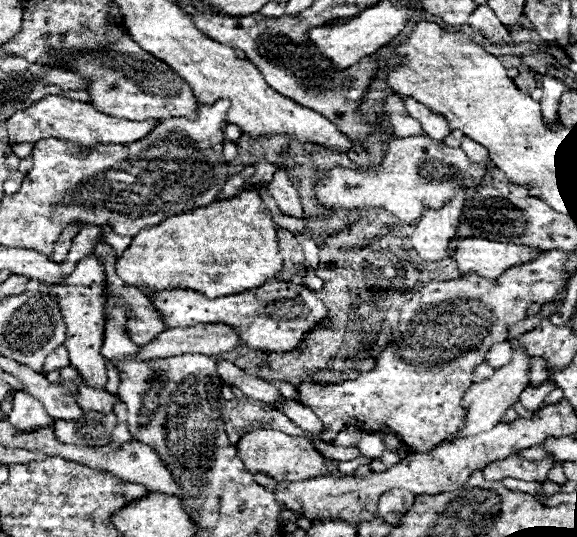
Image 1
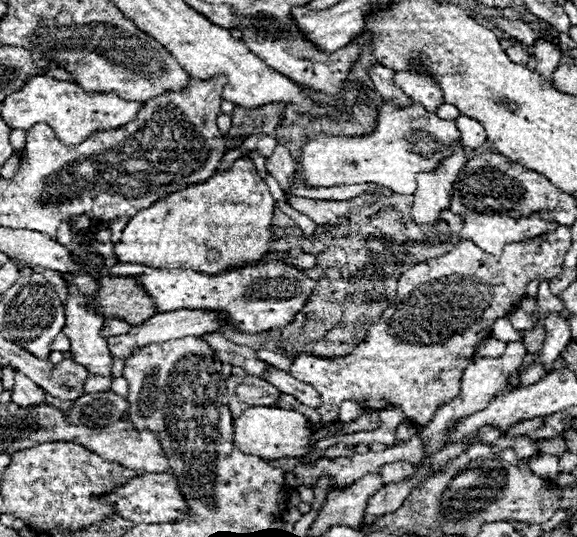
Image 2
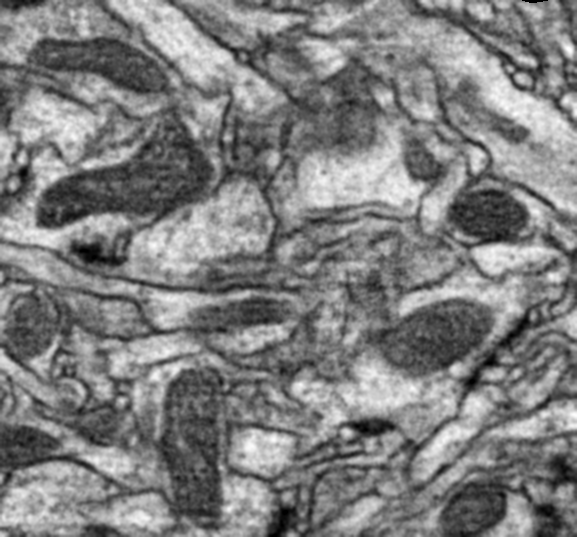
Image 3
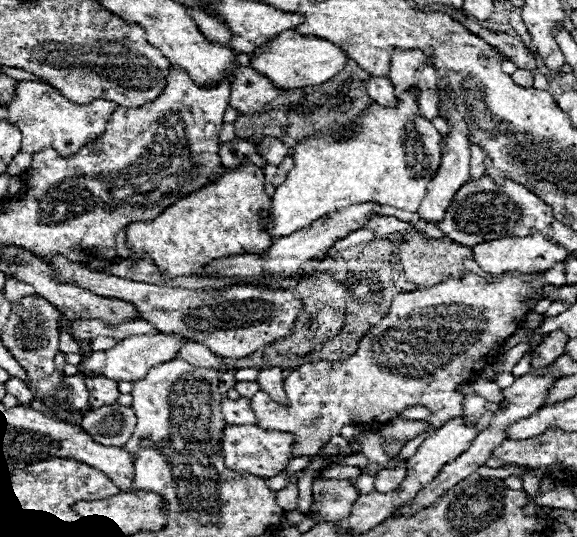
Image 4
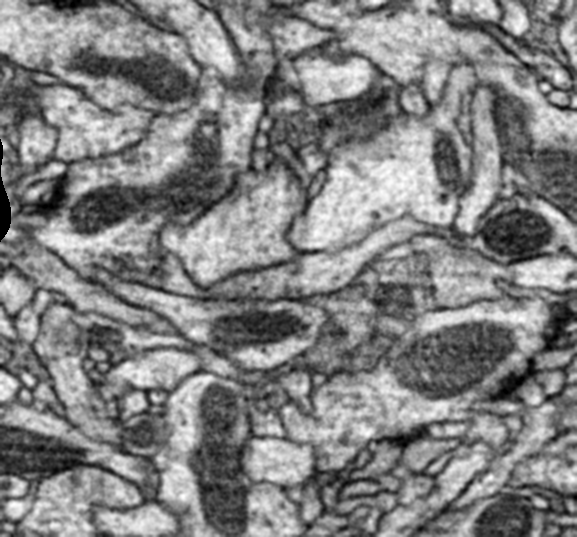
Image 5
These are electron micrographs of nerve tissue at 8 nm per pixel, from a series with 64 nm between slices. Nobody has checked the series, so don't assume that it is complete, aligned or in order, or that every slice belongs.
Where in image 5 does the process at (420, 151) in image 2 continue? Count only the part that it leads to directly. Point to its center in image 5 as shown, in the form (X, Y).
(418, 167)

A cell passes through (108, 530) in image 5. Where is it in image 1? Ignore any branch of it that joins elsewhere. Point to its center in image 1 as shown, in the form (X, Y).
(158, 519)

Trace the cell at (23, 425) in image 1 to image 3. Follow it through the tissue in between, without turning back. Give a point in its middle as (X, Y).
(25, 406)

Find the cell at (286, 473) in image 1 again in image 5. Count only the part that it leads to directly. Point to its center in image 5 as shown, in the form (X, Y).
(266, 460)

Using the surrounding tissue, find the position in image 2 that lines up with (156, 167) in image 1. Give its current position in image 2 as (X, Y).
(152, 149)

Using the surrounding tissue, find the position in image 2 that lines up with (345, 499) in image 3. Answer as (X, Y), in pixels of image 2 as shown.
(348, 477)

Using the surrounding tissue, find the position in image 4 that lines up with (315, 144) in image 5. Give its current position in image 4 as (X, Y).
(280, 130)

